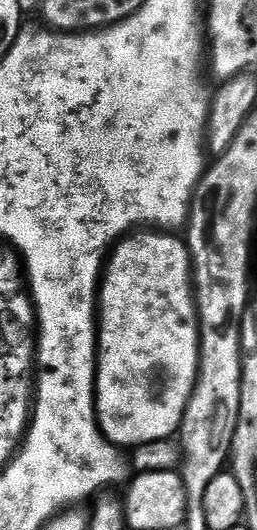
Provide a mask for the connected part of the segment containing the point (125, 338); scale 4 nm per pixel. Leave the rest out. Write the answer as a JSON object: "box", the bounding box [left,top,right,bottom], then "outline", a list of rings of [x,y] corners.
{"box":[97,232,201,448],"outline":[[[137,232],[118,241],[108,255],[99,283],[97,422],[106,438],[122,448],[136,448],[151,440],[172,439],[181,429],[189,397],[197,383],[201,335],[191,259],[188,245],[173,237],[177,236],[169,232]]]}

